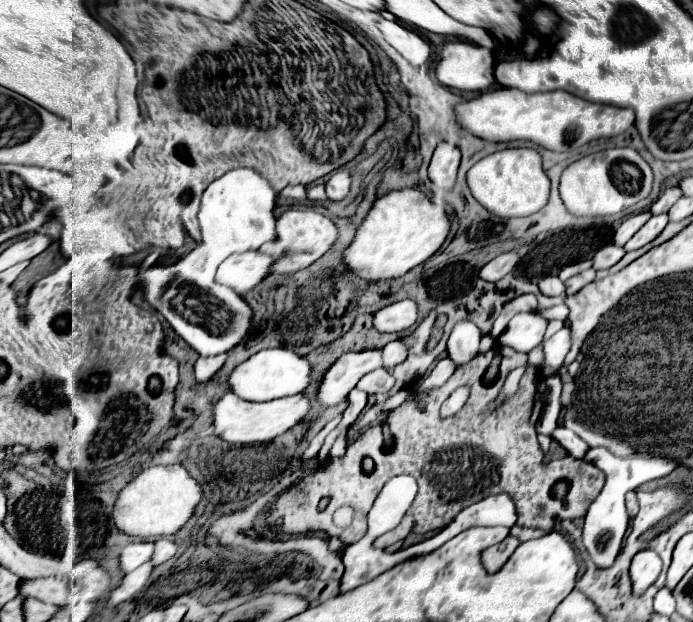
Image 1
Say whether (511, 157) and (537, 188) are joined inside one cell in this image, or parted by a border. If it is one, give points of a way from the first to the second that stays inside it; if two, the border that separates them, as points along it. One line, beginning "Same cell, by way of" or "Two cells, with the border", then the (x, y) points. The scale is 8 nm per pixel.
Same cell, by way of (513, 176)

